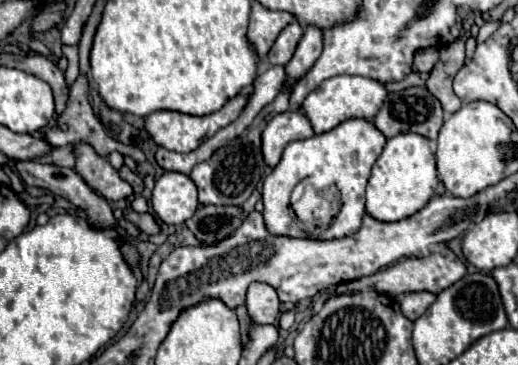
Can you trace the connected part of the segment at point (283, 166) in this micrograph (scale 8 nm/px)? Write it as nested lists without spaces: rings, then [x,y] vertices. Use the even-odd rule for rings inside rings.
[[[353,118],[341,122],[337,128],[325,132],[325,134],[315,134],[307,140],[297,140],[291,142],[281,156],[281,162],[273,168],[273,172],[263,180],[263,190],[261,190],[261,200],[263,200],[263,218],[265,226],[273,236],[291,236],[291,238],[305,238],[307,234],[297,228],[291,208],[289,208],[289,196],[293,188],[307,176],[313,176],[317,172],[323,172],[327,178],[333,178],[335,186],[341,192],[341,212],[335,218],[335,224],[321,232],[317,238],[319,240],[333,240],[333,238],[343,238],[349,234],[355,234],[361,228],[361,220],[365,216],[365,186],[371,174],[371,168],[375,160],[379,158],[379,152],[383,150],[385,136],[375,128],[373,122],[367,122],[363,118]]]

